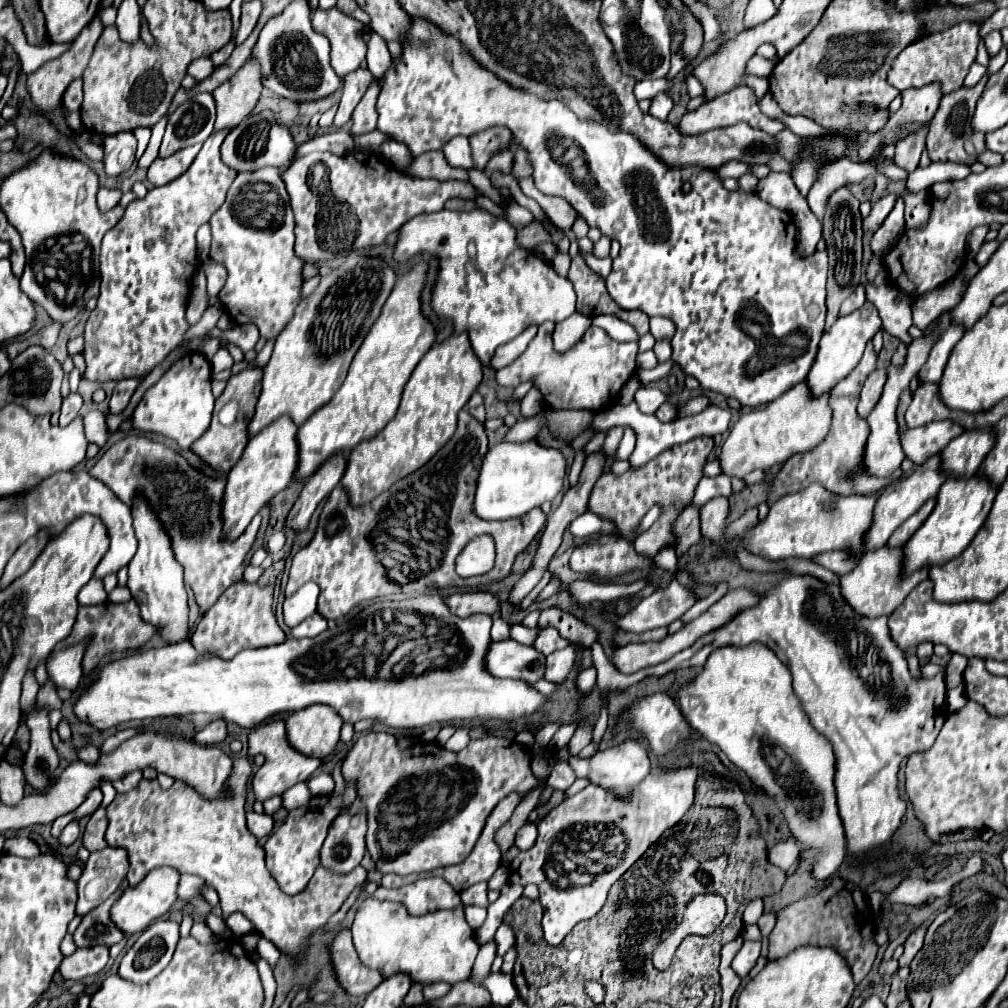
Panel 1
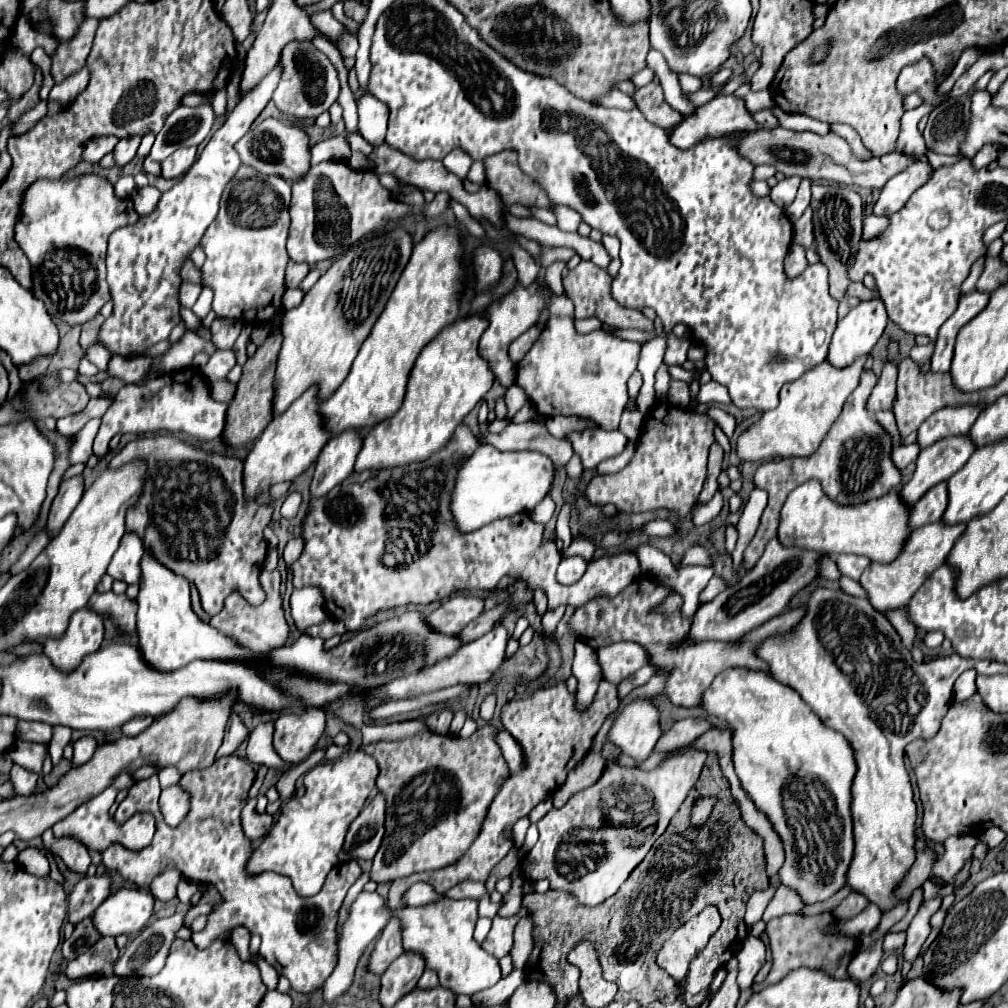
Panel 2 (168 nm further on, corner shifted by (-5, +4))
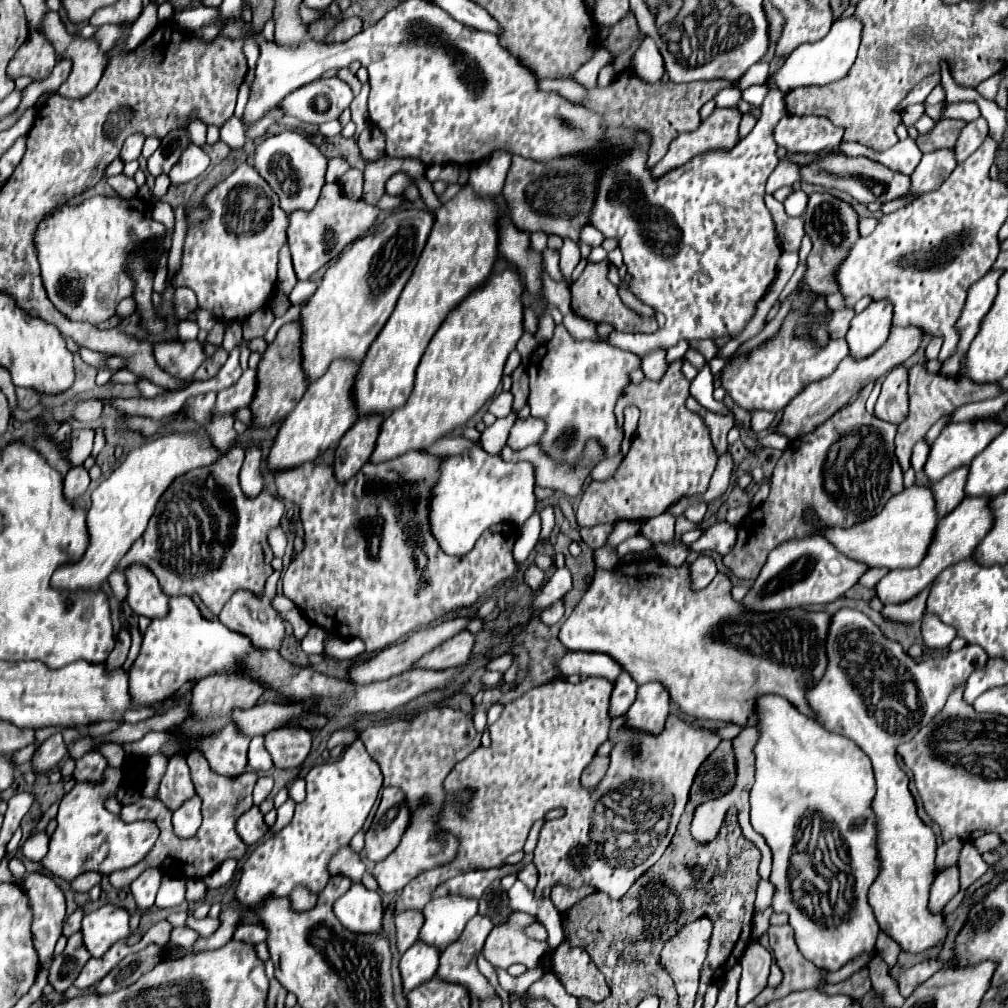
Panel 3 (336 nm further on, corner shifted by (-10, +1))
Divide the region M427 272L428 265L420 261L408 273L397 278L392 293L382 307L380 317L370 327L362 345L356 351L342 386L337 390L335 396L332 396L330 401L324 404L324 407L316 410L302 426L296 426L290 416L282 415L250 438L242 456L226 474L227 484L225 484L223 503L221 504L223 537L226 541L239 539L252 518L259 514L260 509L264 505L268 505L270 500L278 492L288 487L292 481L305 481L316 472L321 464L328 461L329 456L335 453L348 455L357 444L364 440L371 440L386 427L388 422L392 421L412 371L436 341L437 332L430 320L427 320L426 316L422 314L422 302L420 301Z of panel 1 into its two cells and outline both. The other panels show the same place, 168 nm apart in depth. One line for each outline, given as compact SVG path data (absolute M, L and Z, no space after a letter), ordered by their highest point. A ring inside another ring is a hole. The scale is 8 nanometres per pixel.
M420 261L408 273L397 278L380 317L356 351L342 386L324 407L299 426L299 464L293 481L310 478L332 454L348 455L360 442L374 438L394 418L412 371L436 341L437 332L422 314L420 301L427 272L428 265Z
M280 416L250 438L242 456L226 474L227 484L221 504L223 537L226 541L239 539L260 509L293 481L299 464L298 429L290 416Z

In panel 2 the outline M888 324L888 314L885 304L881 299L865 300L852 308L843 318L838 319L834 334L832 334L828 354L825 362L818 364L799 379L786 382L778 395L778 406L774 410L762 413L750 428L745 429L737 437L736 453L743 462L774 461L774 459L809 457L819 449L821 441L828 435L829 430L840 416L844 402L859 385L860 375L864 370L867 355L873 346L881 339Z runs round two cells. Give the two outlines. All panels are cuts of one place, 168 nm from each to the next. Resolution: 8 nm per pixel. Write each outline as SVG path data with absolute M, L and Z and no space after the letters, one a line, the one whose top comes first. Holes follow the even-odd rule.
M881 299L865 300L852 308L843 318L838 319L834 334L832 334L826 361L836 368L844 368L854 364L860 356L868 355L877 341L881 339L888 324L888 314Z
M866 355L860 356L854 364L844 368L836 368L825 361L799 379L783 384L778 406L762 413L750 428L737 437L738 458L743 462L764 463L774 459L812 456L840 416L844 402L859 385L866 361Z

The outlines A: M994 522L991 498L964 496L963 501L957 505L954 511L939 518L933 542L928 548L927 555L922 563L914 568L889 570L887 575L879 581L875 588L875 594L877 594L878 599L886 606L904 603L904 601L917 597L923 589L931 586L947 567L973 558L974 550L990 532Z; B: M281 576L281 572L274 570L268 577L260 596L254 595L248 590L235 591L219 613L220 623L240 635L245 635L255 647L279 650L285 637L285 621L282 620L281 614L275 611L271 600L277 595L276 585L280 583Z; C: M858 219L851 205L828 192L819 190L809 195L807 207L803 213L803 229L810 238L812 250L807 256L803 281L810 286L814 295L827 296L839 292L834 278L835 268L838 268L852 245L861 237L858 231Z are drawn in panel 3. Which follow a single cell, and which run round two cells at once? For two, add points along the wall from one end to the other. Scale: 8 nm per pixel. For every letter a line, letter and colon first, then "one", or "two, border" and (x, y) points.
A: one
B: one
C: one

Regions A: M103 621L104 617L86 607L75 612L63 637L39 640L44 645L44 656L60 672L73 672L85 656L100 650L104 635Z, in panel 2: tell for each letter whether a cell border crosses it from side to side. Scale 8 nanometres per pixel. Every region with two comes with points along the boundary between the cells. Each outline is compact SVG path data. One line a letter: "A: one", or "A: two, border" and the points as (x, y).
A: one

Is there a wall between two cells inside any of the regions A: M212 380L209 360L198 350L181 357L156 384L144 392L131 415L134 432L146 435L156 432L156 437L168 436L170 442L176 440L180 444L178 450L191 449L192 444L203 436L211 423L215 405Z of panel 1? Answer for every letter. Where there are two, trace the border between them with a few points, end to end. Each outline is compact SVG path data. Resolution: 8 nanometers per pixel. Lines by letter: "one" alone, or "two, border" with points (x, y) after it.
A: one

